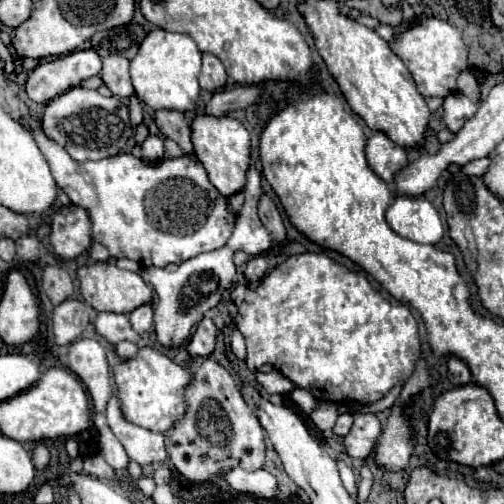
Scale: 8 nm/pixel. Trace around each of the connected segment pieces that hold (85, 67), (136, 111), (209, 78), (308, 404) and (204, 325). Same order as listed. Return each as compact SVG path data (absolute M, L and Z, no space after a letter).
M92 48L76 50L52 62L40 62L26 80L26 92L34 102L46 104L58 94L78 86L84 78L100 74L100 70L102 60Z
M134 94L130 96L130 122L132 122L132 126L142 124L142 104Z
M204 54L204 64L200 72L200 88L214 92L224 86L226 86L226 70L222 62L212 54Z
M296 388L296 390L292 390L290 392L290 398L292 398L292 402L296 402L306 414L310 414L314 408L316 408L316 398L308 392L308 390L302 390L302 388Z
M204 318L198 324L198 328L196 328L196 332L190 338L186 348L188 348L188 352L192 356L210 356L214 352L214 348L216 348L216 340L218 340L216 324L210 318Z

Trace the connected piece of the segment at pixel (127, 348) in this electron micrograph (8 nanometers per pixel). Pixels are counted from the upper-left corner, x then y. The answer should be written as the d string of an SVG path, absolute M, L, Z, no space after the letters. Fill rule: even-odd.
M120 342L120 344L116 346L116 354L118 354L122 360L134 358L136 352L138 352L138 346L136 346L134 342Z

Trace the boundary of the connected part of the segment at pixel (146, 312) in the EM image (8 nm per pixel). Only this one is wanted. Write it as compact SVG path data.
M144 304L144 306L136 308L134 312L130 312L128 318L130 318L132 328L134 328L138 334L148 332L148 330L152 328L152 314L154 314L154 312L152 312L152 306L150 306L150 304Z

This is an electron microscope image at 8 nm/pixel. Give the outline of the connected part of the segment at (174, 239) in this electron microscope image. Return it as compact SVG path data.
M22 118L22 126L30 132L50 164L52 176L56 178L58 186L68 194L68 198L84 208L92 222L92 240L106 246L114 258L130 258L136 260L142 268L158 266L164 268L168 264L182 264L202 252L210 252L222 248L232 230L234 230L234 214L228 210L226 198L210 184L208 174L204 172L202 164L192 162L188 156L160 160L156 164L146 164L144 160L124 152L116 156L108 156L102 160L86 160L76 162L70 158L66 148L56 144L42 128L42 122L36 118Z

